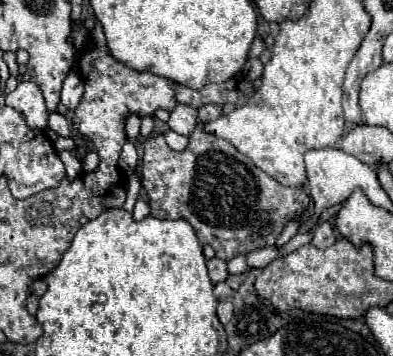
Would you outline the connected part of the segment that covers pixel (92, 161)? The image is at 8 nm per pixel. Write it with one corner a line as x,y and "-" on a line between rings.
89,148
89,150
85,152
85,156
81,158
81,164
83,164
83,170
85,170
85,172
93,172
93,170
97,168
97,164
99,164
99,156
97,156
97,152

